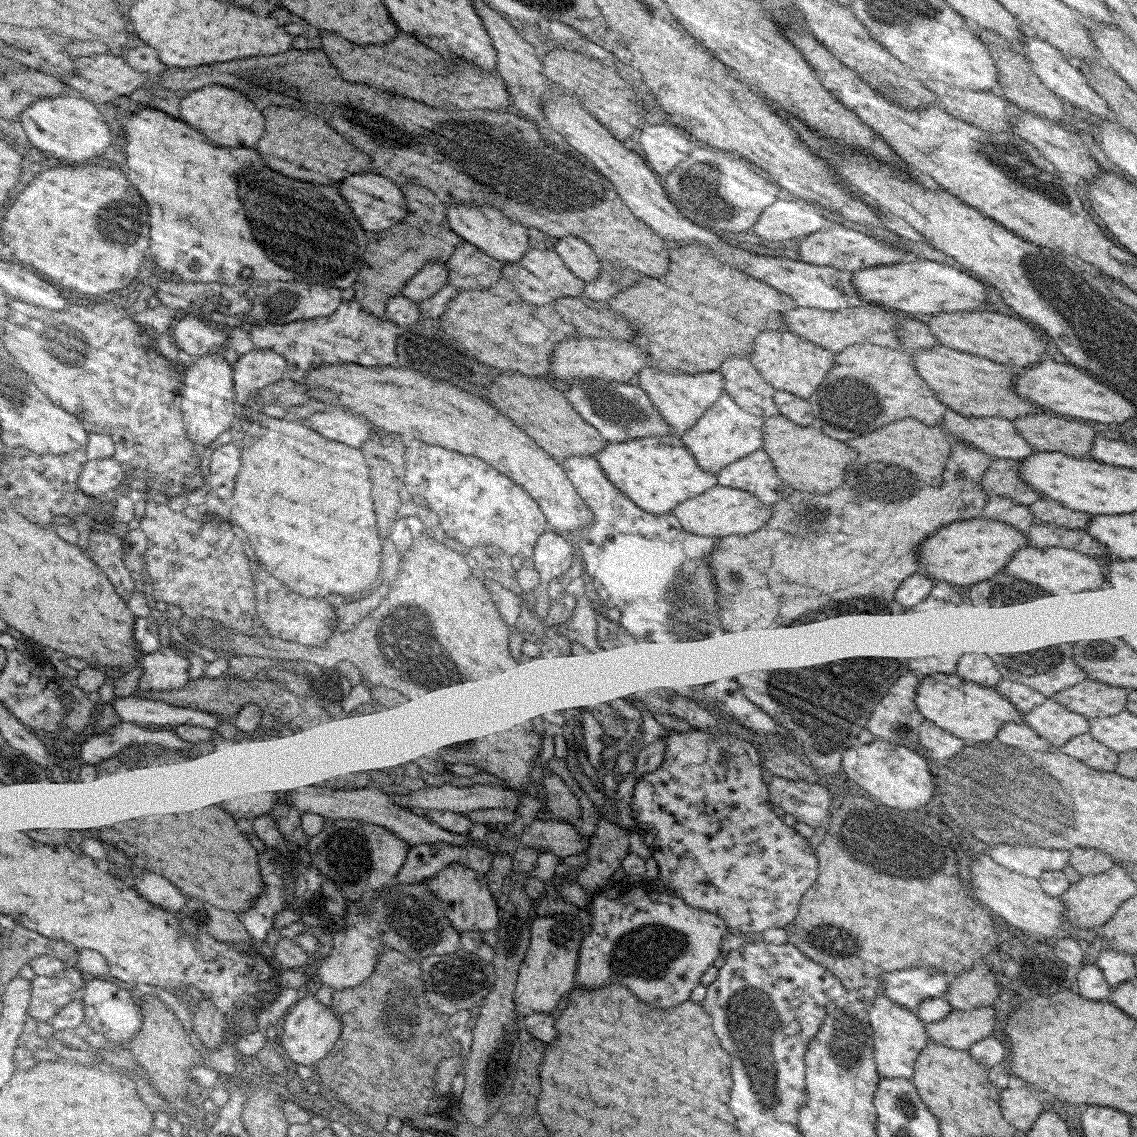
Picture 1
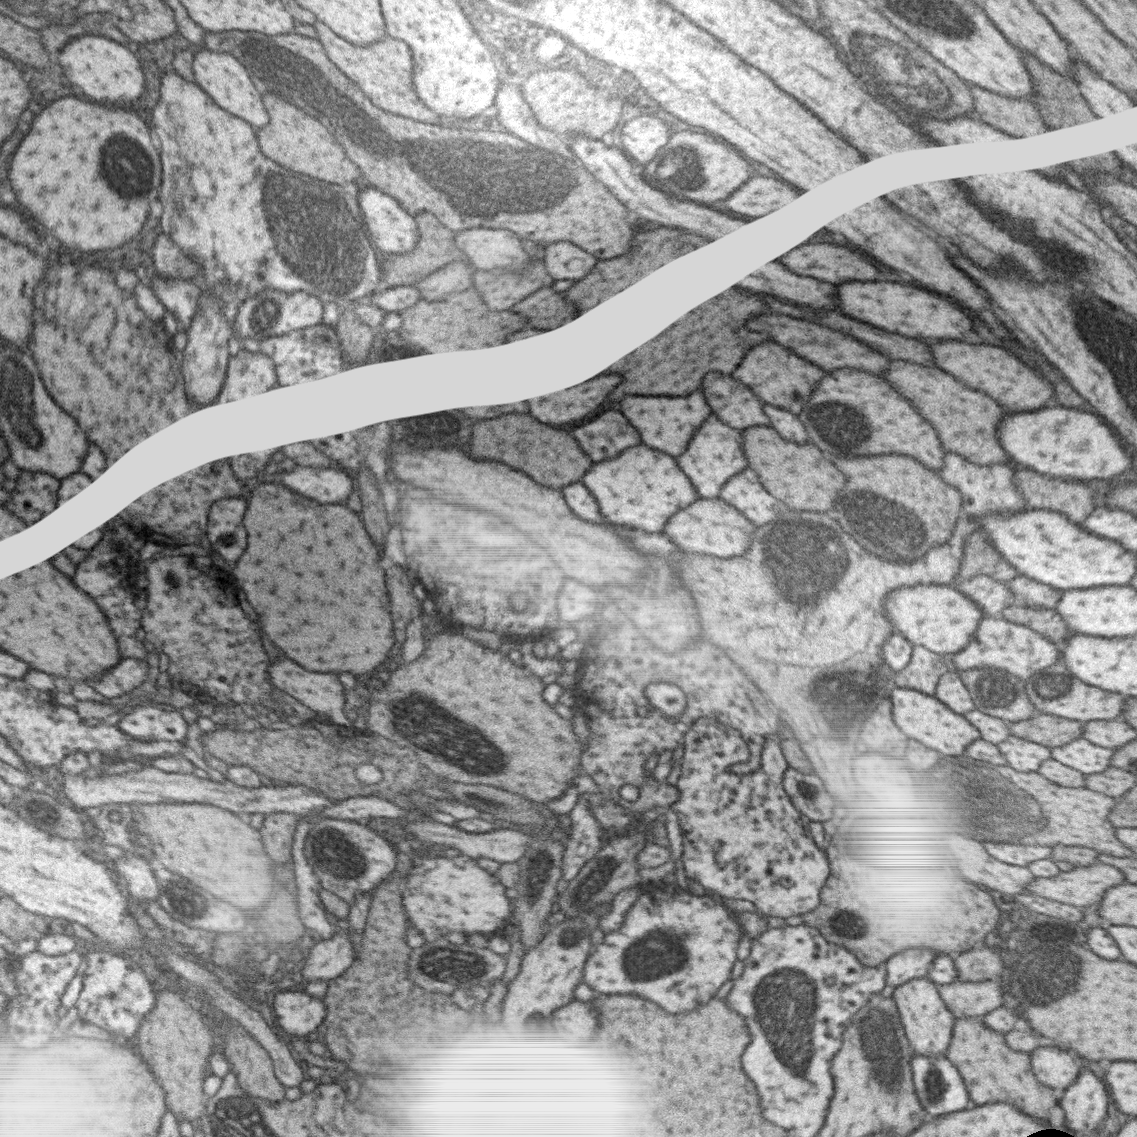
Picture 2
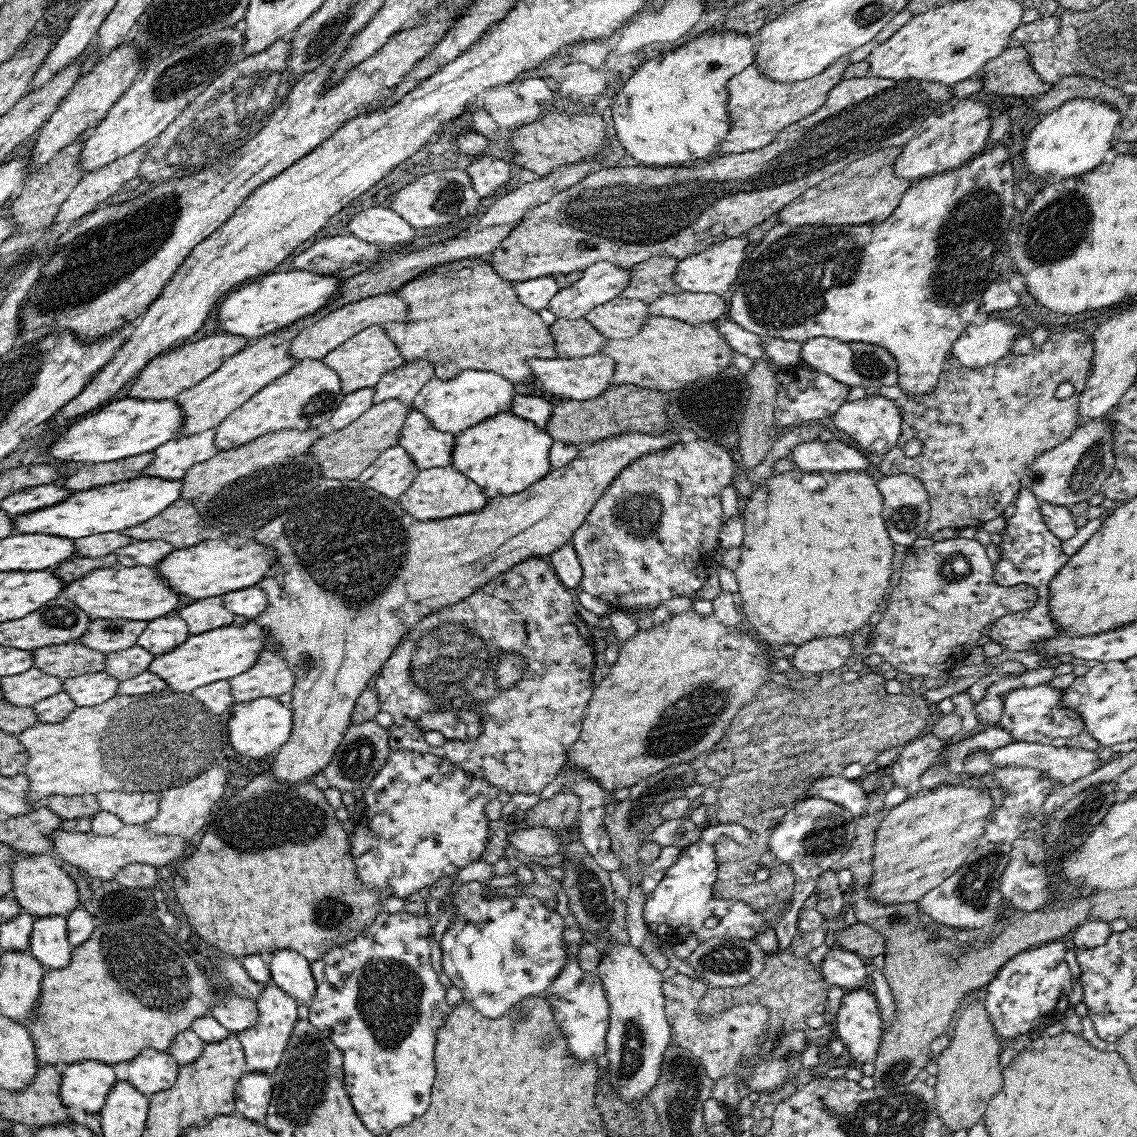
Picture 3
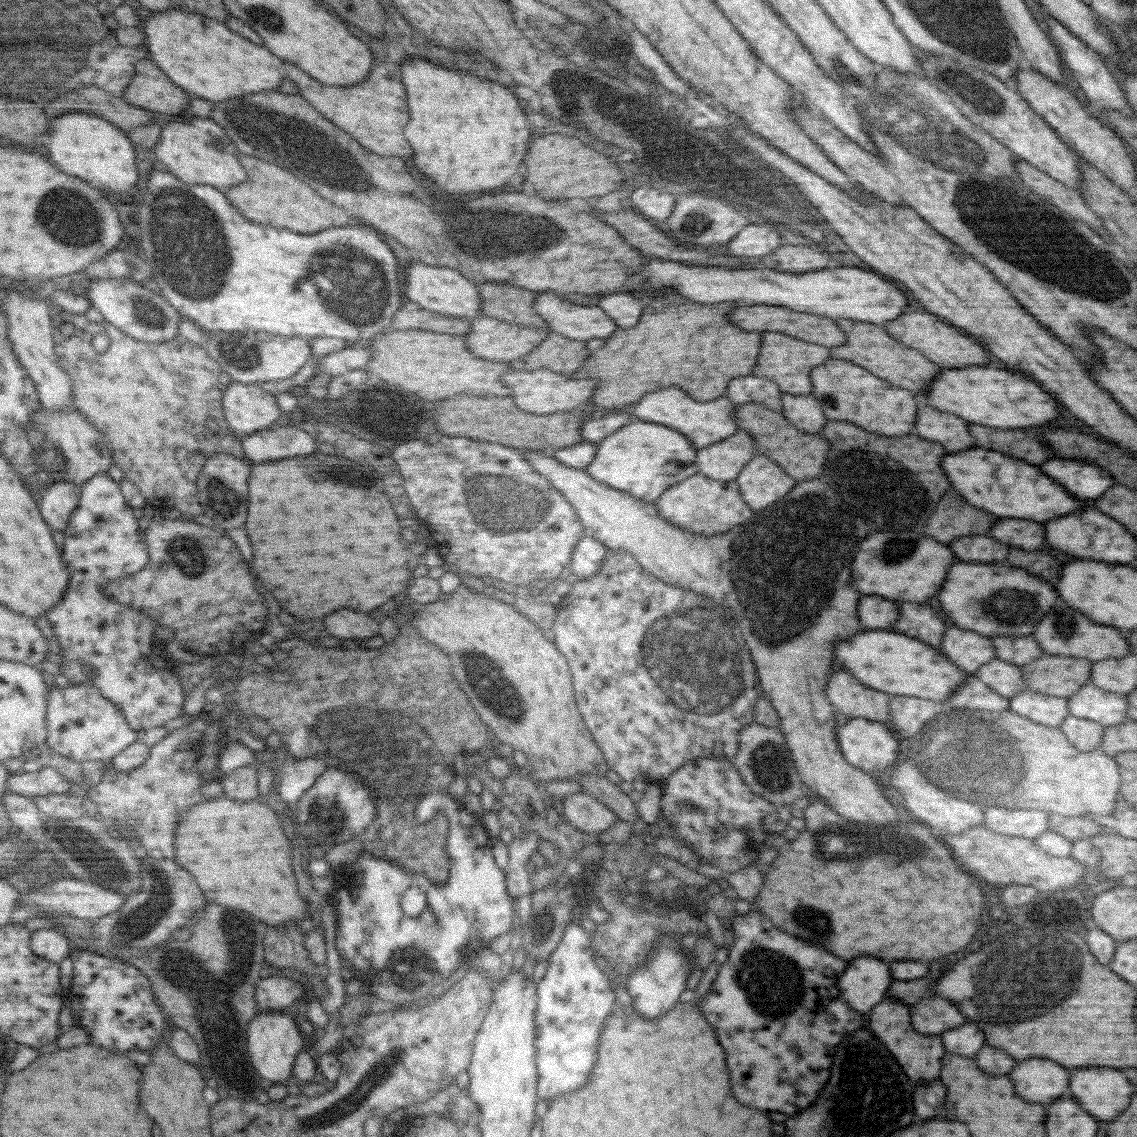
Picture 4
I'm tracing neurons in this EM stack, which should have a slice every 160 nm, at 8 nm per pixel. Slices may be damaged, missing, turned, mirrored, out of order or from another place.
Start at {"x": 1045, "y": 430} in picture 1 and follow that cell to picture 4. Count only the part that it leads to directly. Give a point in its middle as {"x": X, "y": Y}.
{"x": 1019, "y": 444}

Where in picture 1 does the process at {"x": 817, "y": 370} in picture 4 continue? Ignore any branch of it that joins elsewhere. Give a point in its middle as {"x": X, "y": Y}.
{"x": 868, "y": 387}

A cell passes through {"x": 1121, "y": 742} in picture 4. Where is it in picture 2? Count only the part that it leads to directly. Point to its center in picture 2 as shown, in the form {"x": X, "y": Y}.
{"x": 1114, "y": 782}

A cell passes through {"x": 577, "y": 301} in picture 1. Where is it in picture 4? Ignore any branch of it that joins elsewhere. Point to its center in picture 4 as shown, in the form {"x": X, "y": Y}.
{"x": 557, "y": 354}

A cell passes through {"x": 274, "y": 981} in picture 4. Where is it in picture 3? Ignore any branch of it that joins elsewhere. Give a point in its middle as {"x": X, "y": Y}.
{"x": 840, "y": 968}

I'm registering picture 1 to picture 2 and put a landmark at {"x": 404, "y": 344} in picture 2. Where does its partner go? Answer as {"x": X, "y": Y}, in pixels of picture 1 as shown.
{"x": 416, "y": 334}

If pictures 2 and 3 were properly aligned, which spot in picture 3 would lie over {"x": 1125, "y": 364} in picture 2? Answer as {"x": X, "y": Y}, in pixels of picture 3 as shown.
{"x": 34, "y": 369}

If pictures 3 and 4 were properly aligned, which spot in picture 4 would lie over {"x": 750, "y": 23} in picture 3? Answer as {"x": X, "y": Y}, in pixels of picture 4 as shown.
{"x": 396, "y": 36}

